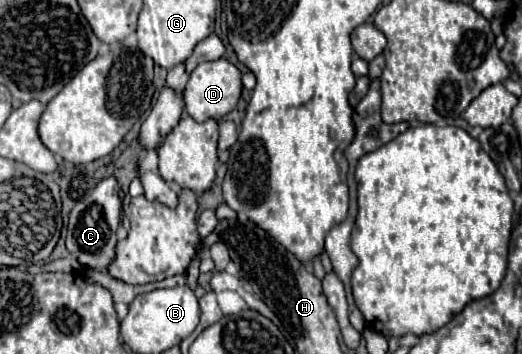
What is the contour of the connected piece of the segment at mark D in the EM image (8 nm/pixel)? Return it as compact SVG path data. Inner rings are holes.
M226 58L202 62L200 66L196 66L196 70L192 70L190 80L184 88L186 112L196 122L204 122L208 118L220 120L222 116L226 116L236 106L236 102L240 100L240 94L242 94L242 74L234 64L230 64Z

